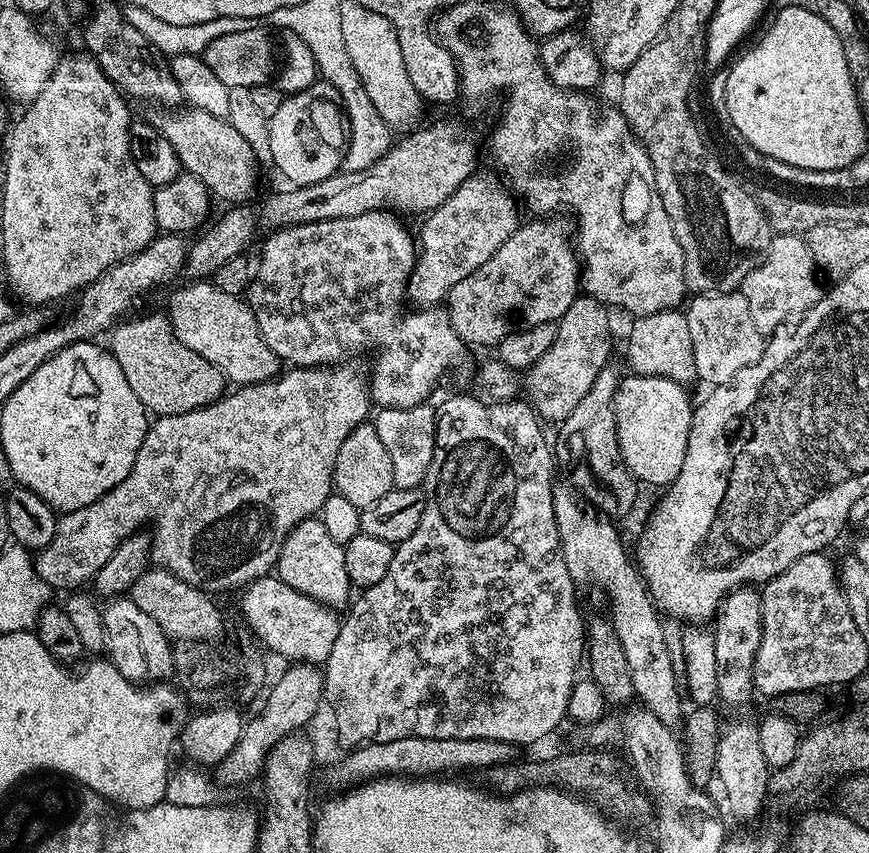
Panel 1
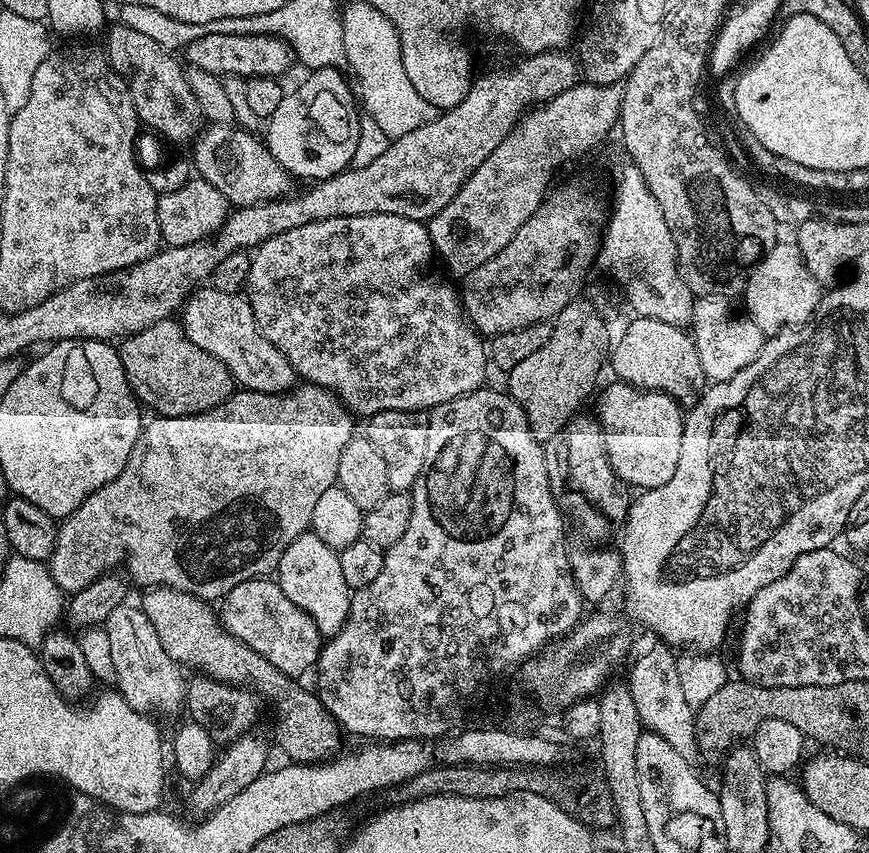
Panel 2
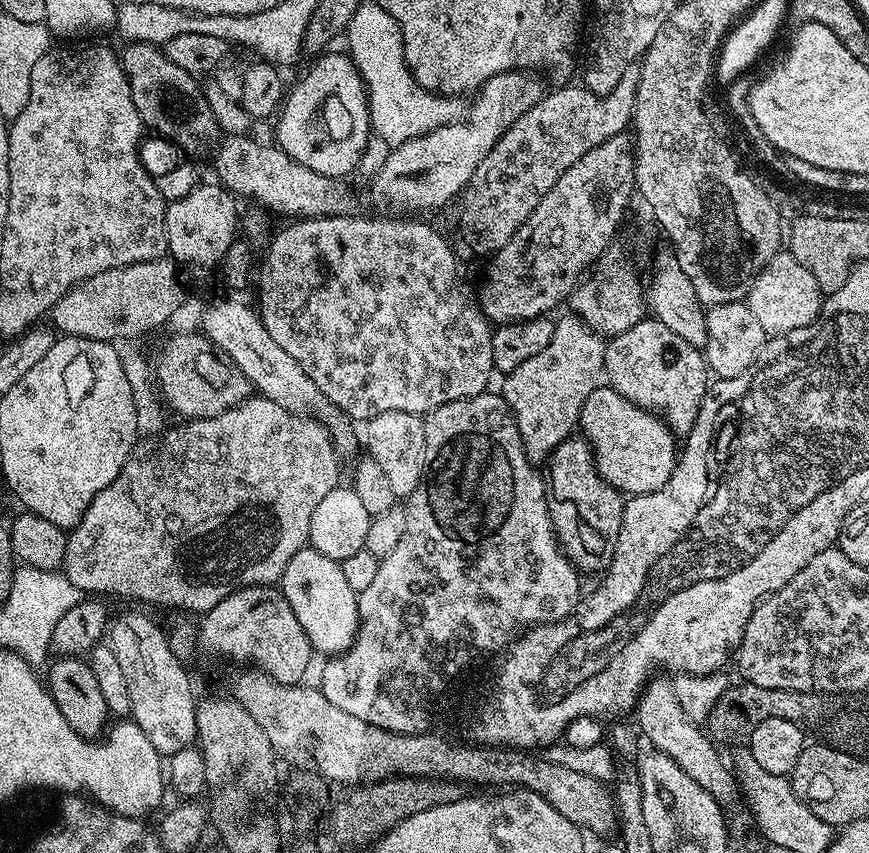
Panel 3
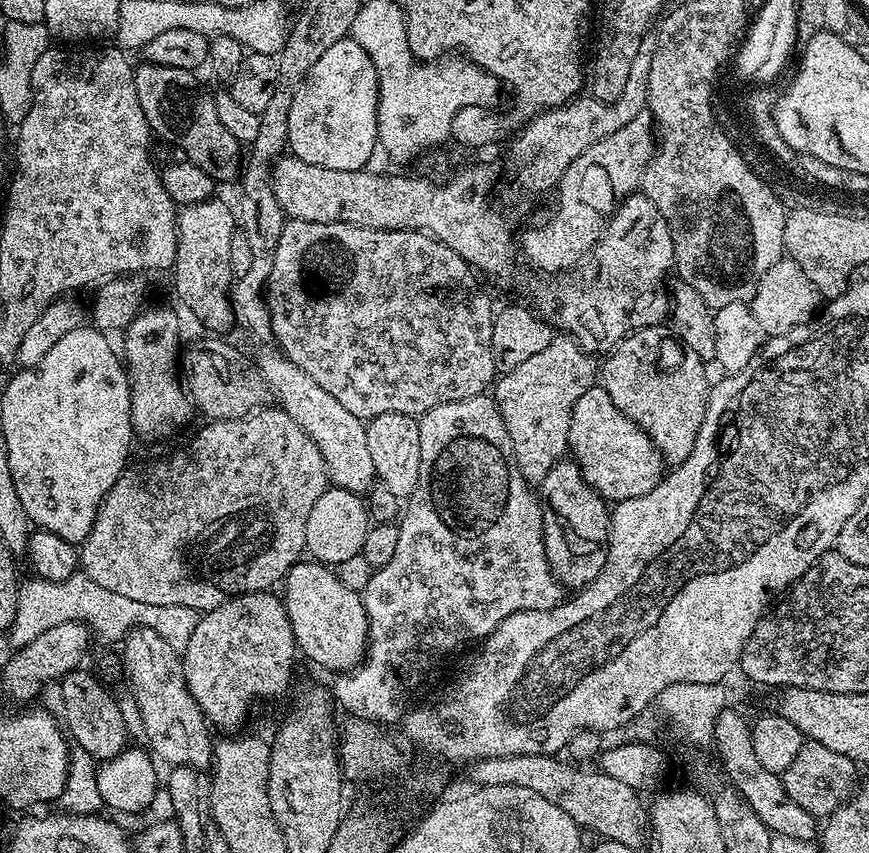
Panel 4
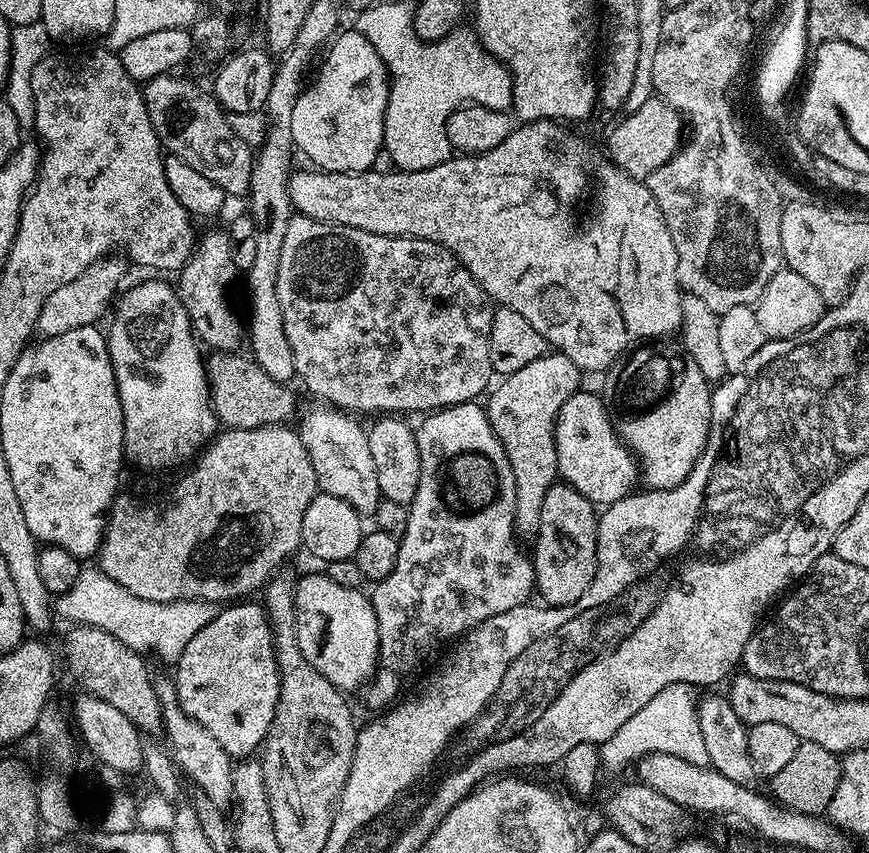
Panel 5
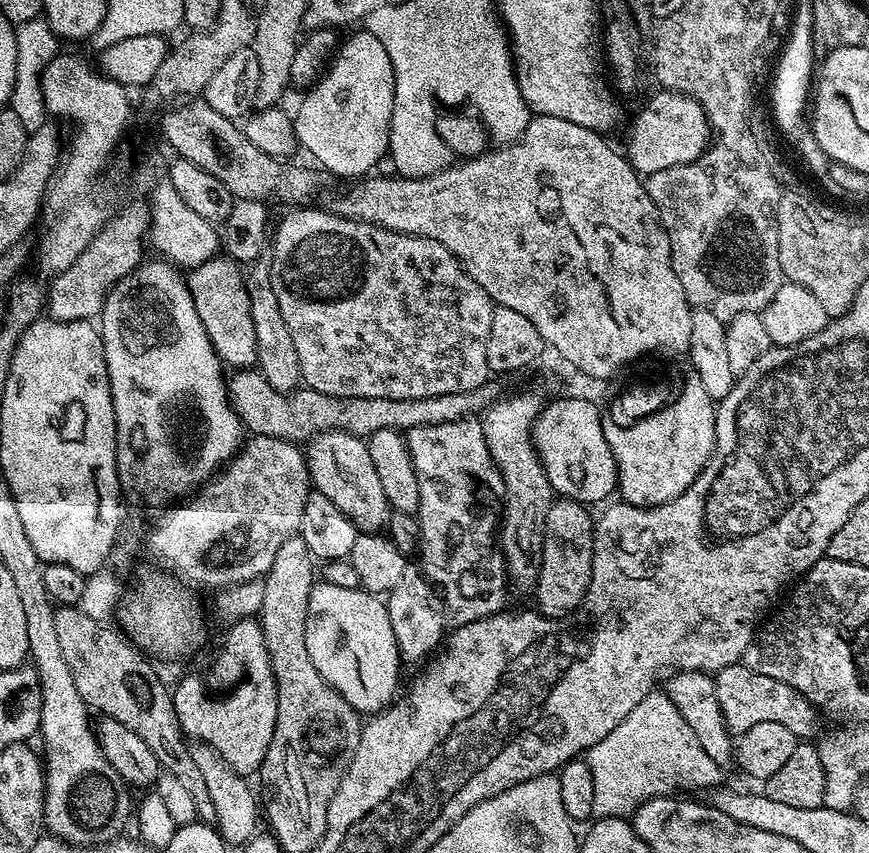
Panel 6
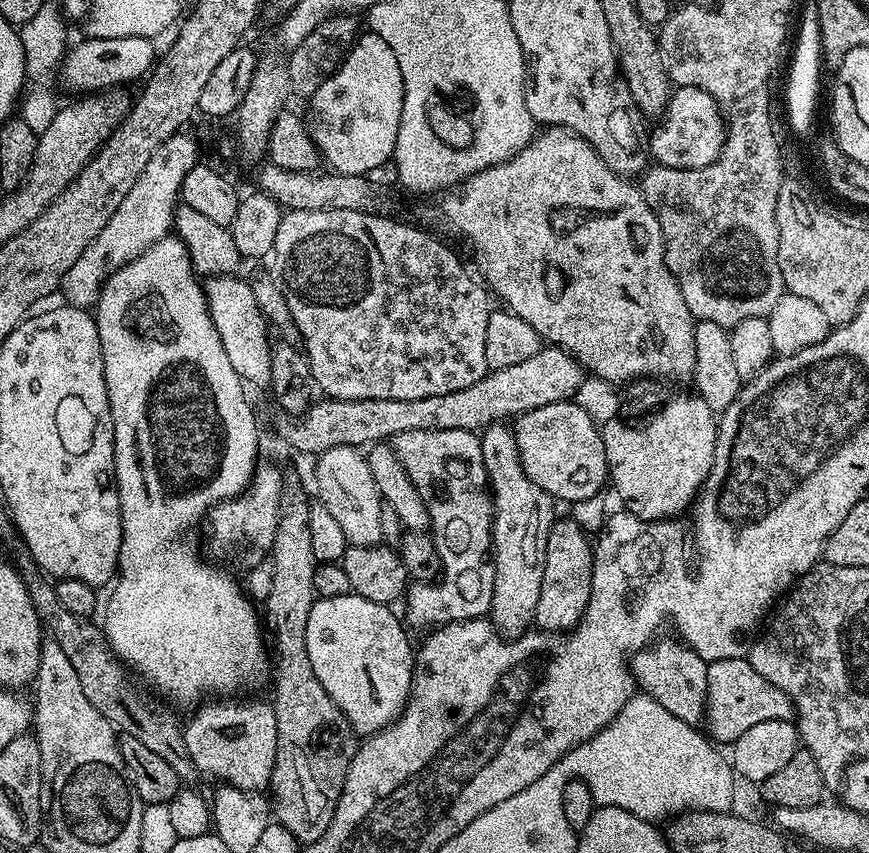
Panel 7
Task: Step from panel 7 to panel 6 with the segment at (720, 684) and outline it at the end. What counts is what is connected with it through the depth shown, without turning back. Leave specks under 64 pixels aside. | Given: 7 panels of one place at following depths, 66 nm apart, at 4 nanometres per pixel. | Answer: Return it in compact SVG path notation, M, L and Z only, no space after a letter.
M741 662L731 664L715 673L718 706L722 706L722 714L729 732L739 734L750 730L750 726L759 726L761 722L778 722L786 726L798 738L812 738L820 728L821 717L803 696L798 694L786 682L778 682L778 678L766 678L766 674L758 674L758 670L750 670Z

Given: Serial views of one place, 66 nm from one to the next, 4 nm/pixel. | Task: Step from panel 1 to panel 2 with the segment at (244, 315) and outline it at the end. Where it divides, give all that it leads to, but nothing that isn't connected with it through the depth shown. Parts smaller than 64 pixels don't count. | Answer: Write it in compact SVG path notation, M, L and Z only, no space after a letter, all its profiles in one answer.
M201 286L189 296L182 309L184 336L194 346L214 354L218 362L230 370L233 381L250 392L287 392L297 383L298 377L292 363L262 334L254 318L254 310L247 298L240 294L222 294L222 290Z

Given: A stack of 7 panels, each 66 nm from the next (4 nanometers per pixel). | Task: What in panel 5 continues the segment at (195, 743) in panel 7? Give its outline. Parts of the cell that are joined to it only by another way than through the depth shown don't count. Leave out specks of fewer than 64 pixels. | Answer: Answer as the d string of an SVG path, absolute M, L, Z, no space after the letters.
M252 602L221 607L214 622L202 626L174 662L176 703L194 722L206 726L232 758L251 757L263 745L279 704L279 668L271 623L263 603L248 603Z

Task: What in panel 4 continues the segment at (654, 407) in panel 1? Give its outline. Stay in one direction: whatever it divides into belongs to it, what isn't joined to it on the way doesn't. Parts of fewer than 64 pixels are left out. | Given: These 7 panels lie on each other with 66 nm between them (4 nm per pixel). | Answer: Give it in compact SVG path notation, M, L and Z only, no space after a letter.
M594 386L578 398L570 418L568 452L586 482L608 502L642 498L666 475L666 461L654 442L618 406L602 386Z

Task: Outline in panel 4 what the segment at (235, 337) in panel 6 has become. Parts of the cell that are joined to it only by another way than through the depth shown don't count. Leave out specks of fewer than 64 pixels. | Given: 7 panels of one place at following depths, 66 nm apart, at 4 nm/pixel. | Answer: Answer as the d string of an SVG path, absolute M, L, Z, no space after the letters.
M221 198L183 205L176 213L178 254L171 269L176 296L209 328L209 333L224 334L234 324L230 295L234 277L230 270L230 238L238 231L234 208Z

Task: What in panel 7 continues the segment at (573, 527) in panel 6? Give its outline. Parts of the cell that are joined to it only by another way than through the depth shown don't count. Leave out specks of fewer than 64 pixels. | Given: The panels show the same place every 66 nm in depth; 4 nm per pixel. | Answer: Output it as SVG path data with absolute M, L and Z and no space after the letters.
M557 519L546 538L546 562L542 570L542 594L538 594L535 627L540 630L567 630L584 617L592 589L590 536L576 520Z

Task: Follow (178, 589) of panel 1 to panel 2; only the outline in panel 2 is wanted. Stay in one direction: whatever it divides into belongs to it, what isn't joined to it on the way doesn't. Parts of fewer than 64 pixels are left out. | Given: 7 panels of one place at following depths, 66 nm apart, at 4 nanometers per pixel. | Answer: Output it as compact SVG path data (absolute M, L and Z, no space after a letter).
M149 588L143 595L138 606L146 618L150 618L150 626L154 626L162 641L162 650L166 650L176 664L185 669L196 668L192 670L223 684L251 689L265 701L276 703L276 740L289 761L319 764L333 759L341 751L342 729L325 710L315 691L292 688L293 681L266 662L258 650L250 650L250 646L226 631L209 601L173 588Z

